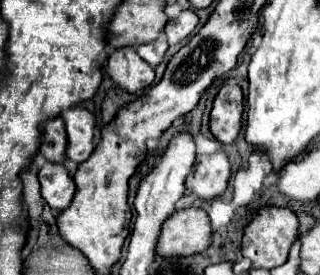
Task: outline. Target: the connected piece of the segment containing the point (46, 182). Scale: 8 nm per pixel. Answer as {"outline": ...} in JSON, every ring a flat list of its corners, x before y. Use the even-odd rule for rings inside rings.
{"outline":[[45,162,37,176,39,176,43,200,45,200,55,212,65,210,65,208,71,204,73,196,75,196,75,184,73,184,71,176,67,174,65,166,63,166,63,164]]}

